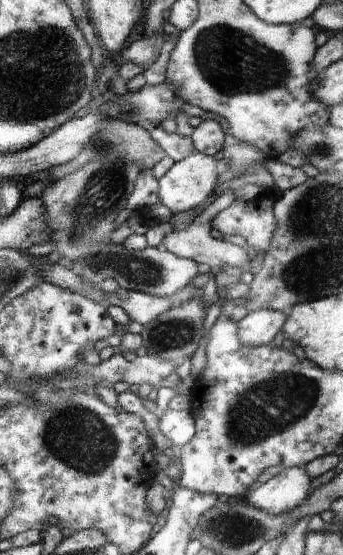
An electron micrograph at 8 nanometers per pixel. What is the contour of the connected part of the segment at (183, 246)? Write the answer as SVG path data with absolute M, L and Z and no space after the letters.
M205 211L183 230L168 233L163 238L161 247L168 249L176 256L195 260L199 264L202 273L208 272L208 270L221 270L225 267L238 267L242 271L248 270L247 267L252 260L252 254L249 249L214 238L210 233L211 222L214 217L212 211Z

